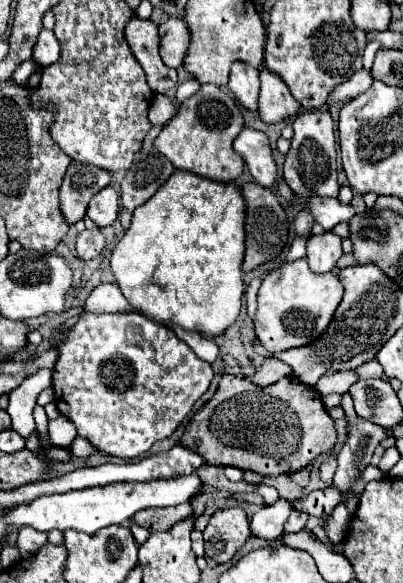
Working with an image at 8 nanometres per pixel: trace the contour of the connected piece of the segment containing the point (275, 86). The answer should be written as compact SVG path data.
M260 68L260 104L258 112L264 122L280 122L288 118L288 114L294 114L300 110L298 102L294 102L294 96L290 94L286 82L268 68Z

